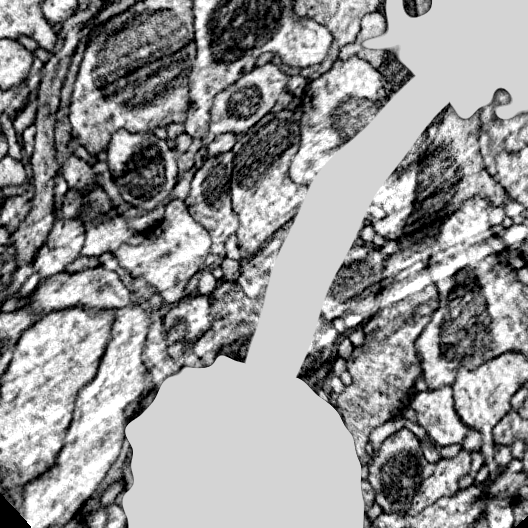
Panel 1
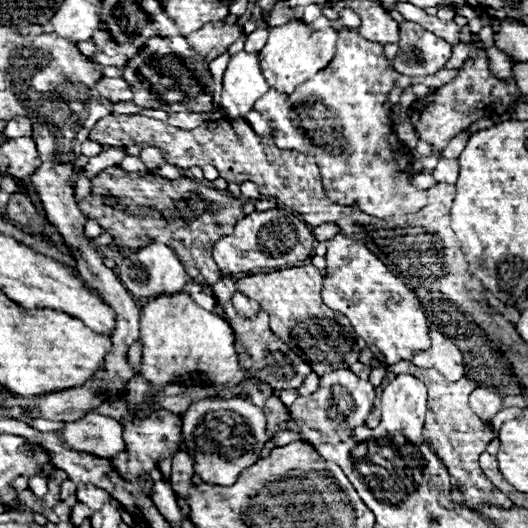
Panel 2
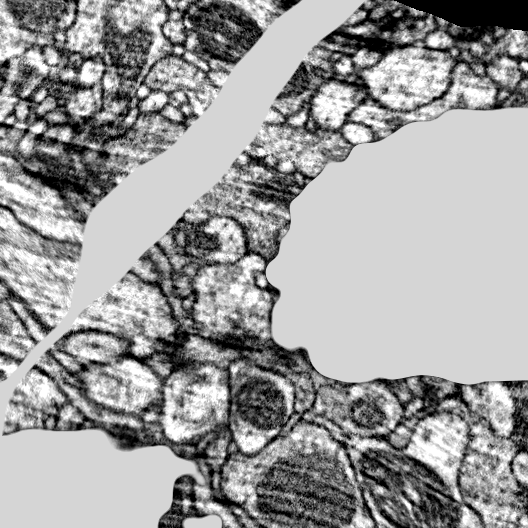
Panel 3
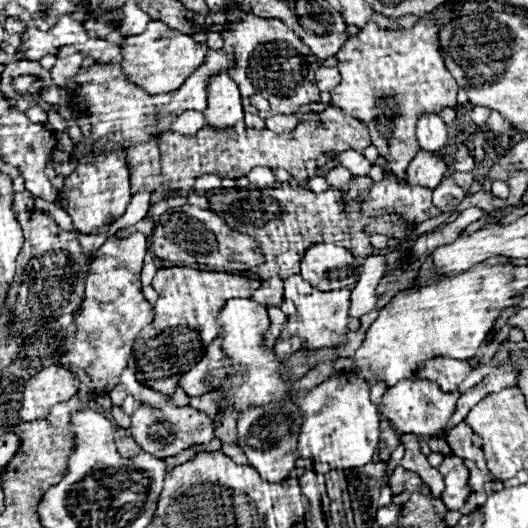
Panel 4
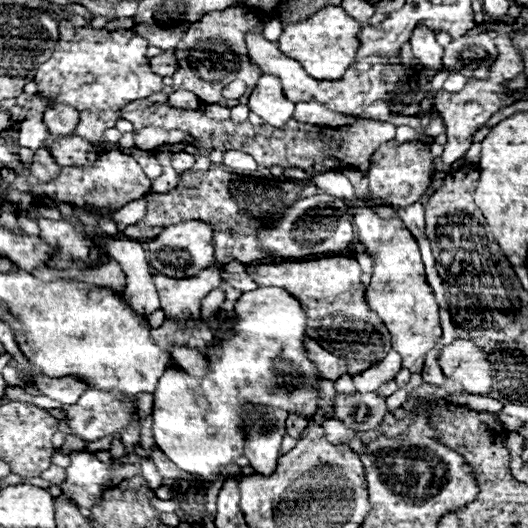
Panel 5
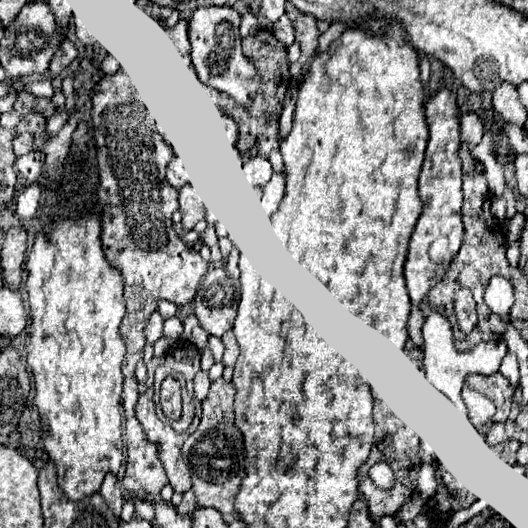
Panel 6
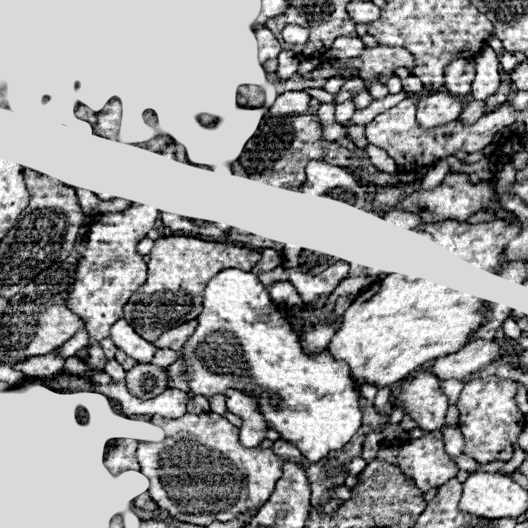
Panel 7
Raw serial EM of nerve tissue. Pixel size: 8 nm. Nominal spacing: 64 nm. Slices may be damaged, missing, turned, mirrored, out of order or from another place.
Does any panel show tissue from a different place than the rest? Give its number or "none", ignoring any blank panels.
6

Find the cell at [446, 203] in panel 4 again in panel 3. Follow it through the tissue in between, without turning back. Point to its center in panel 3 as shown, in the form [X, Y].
[55, 139]

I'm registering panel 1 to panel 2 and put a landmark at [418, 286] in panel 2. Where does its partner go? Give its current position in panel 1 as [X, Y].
[428, 141]

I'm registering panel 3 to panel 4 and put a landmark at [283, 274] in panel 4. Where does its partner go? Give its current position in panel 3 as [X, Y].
[266, 251]

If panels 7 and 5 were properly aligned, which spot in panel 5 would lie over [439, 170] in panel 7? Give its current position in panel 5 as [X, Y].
[72, 219]

